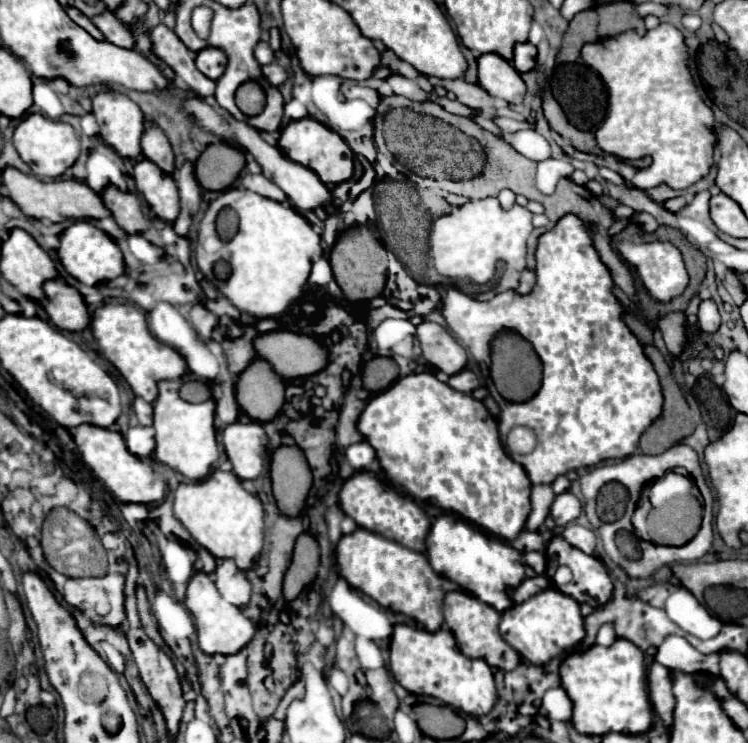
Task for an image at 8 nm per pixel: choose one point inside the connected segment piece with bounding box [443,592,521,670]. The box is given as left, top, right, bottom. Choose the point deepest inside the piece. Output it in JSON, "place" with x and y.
{"place":[475,625]}

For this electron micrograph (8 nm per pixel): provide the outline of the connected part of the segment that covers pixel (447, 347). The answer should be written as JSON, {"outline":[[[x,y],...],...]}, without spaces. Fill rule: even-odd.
{"outline":[[[423,320],[417,326],[417,340],[423,358],[449,376],[457,374],[467,364],[465,350],[447,334],[445,328],[435,322]]]}

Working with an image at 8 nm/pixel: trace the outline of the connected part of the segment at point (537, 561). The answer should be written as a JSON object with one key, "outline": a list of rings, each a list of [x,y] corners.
{"outline":[[[527,552],[527,554],[525,554],[525,562],[527,562],[537,574],[545,574],[547,560],[545,560],[545,554],[543,554],[543,552]]]}

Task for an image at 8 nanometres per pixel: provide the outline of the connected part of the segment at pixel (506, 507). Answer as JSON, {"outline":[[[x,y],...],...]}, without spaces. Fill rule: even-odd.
{"outline":[[[409,374],[367,404],[357,428],[375,448],[387,478],[395,486],[401,486],[409,496],[433,500],[439,508],[451,510],[505,540],[513,540],[523,530],[531,510],[531,480],[527,478],[525,468],[505,454],[497,432],[497,420],[487,412],[483,402],[469,394],[455,392],[449,384],[437,380],[435,374]]]}

